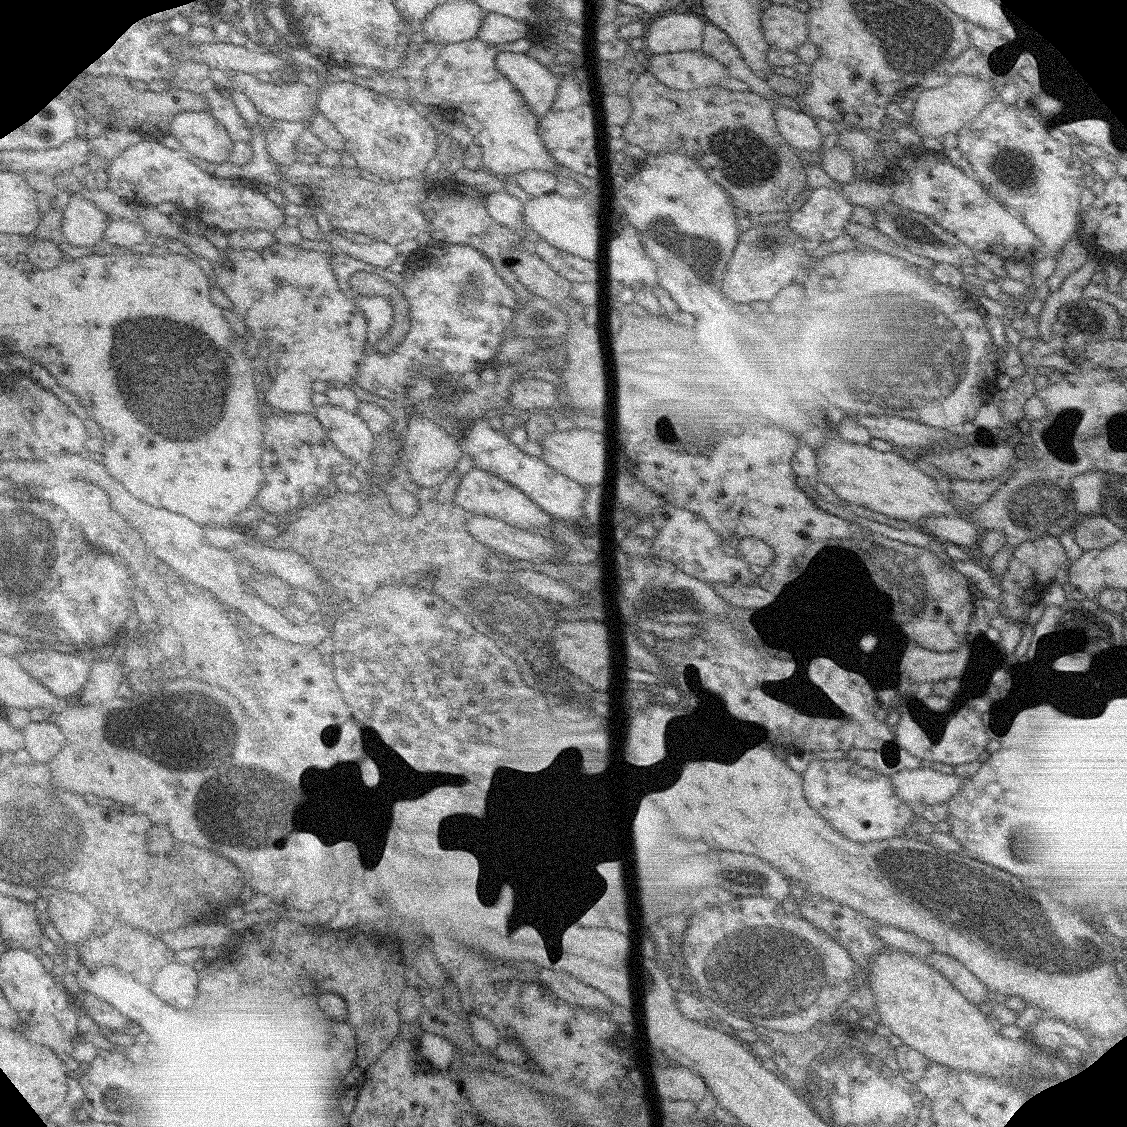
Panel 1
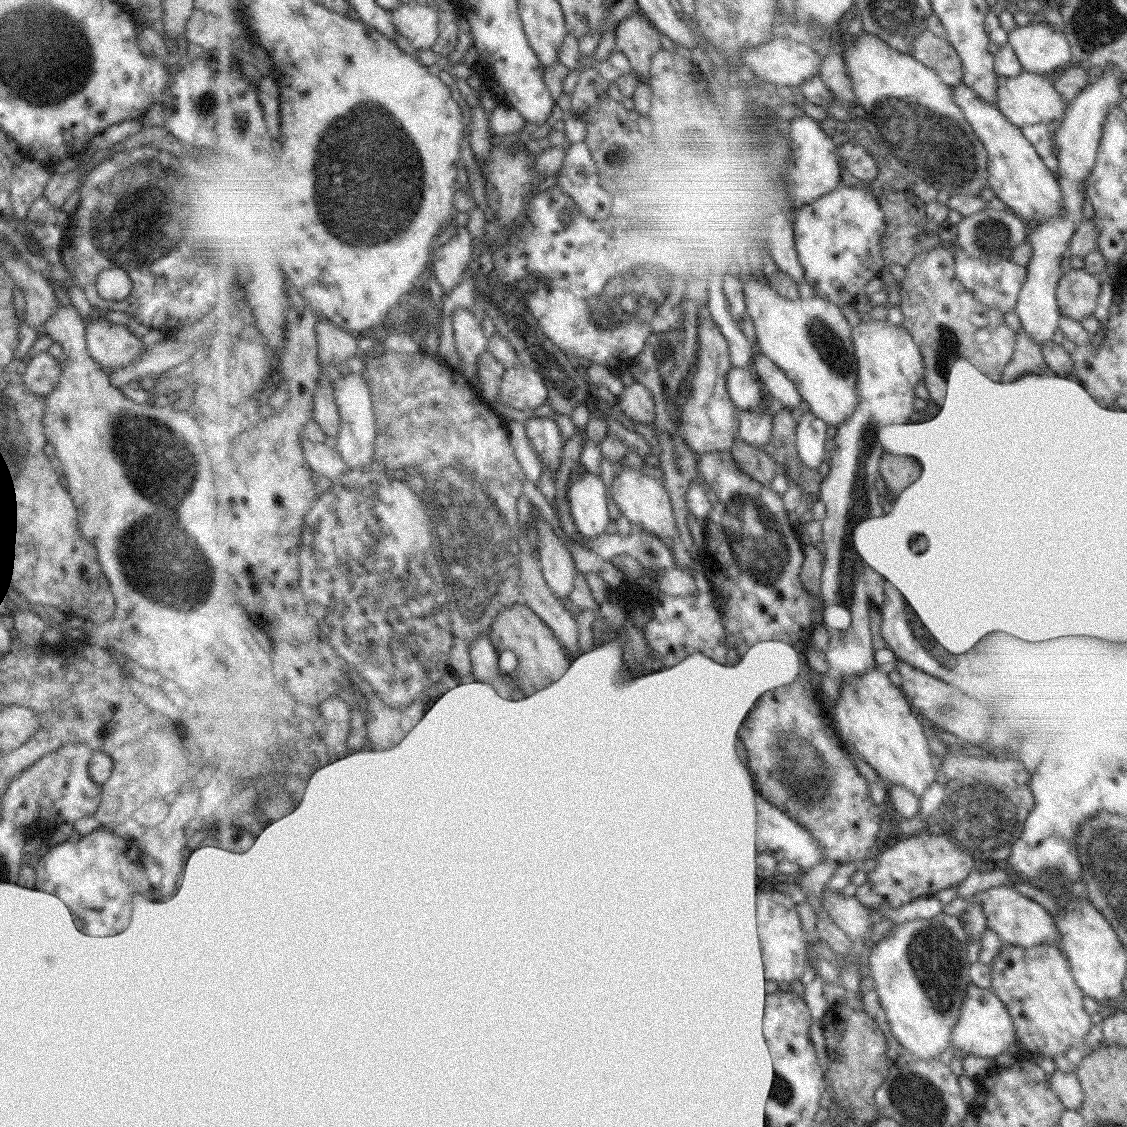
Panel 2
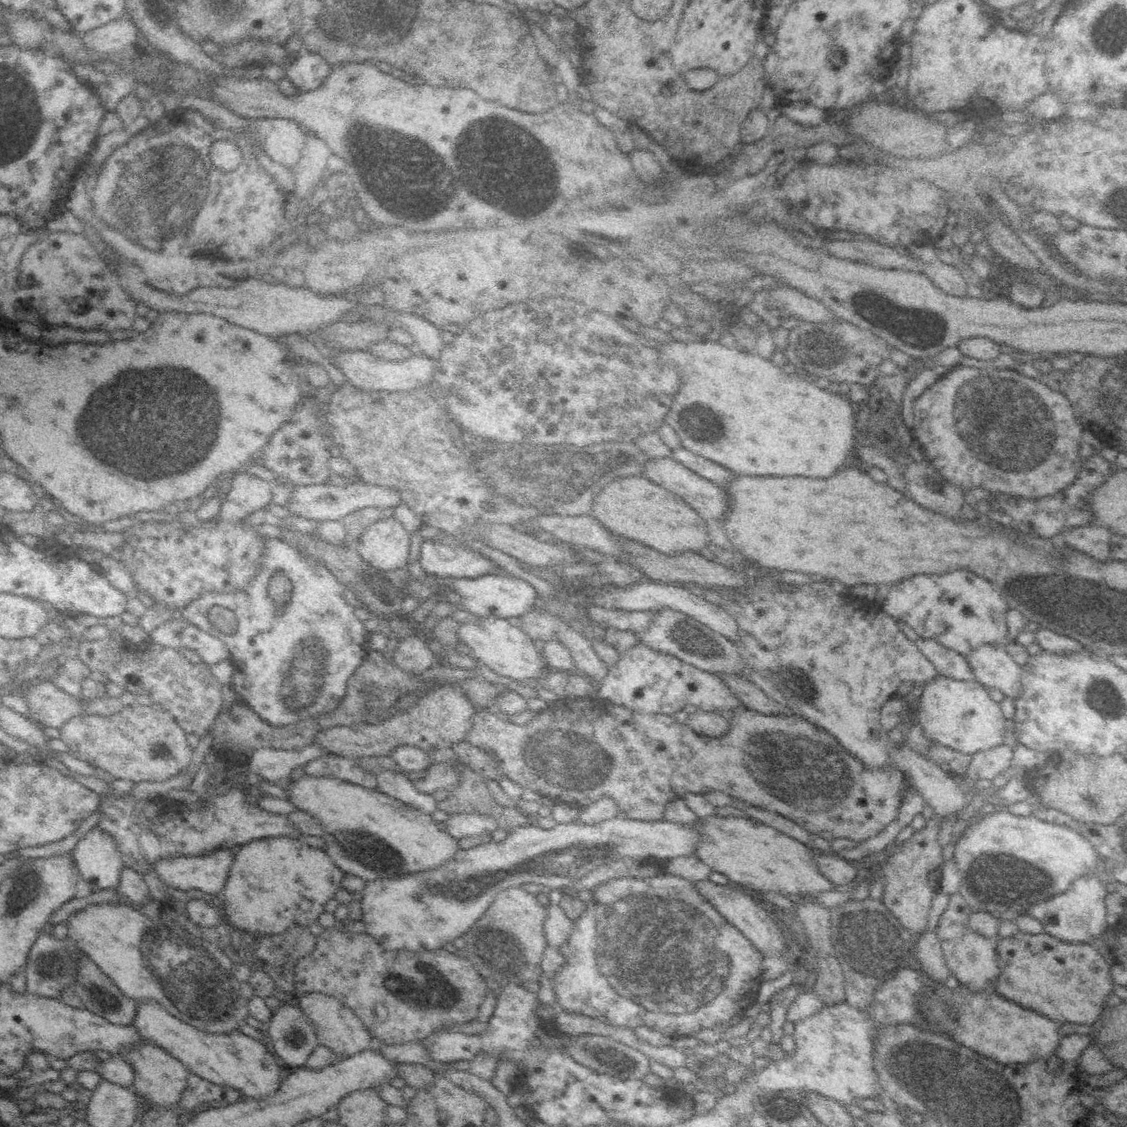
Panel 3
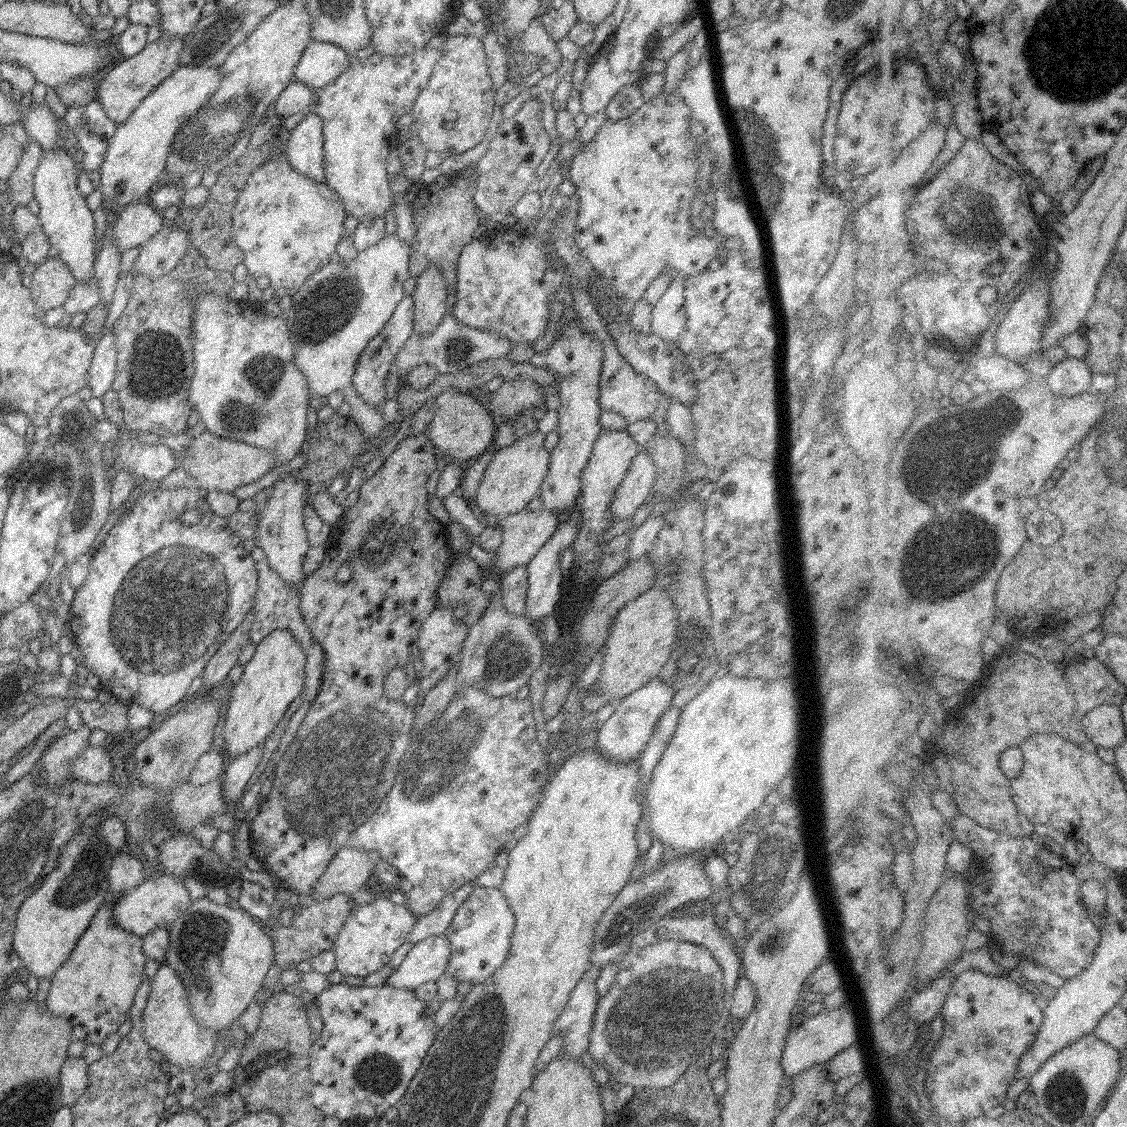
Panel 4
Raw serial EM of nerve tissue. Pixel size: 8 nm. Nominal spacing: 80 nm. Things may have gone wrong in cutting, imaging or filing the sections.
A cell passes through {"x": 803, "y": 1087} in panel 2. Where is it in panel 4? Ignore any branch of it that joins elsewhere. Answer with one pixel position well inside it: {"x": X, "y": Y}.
{"x": 374, "y": 1038}

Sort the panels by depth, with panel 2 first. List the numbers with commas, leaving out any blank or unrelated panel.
2, 3, 1, 4

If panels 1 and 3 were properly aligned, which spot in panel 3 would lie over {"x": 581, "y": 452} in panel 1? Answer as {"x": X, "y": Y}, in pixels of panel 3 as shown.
{"x": 486, "y": 641}

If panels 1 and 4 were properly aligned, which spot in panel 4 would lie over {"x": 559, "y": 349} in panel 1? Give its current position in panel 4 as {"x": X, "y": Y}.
{"x": 463, "y": 381}

